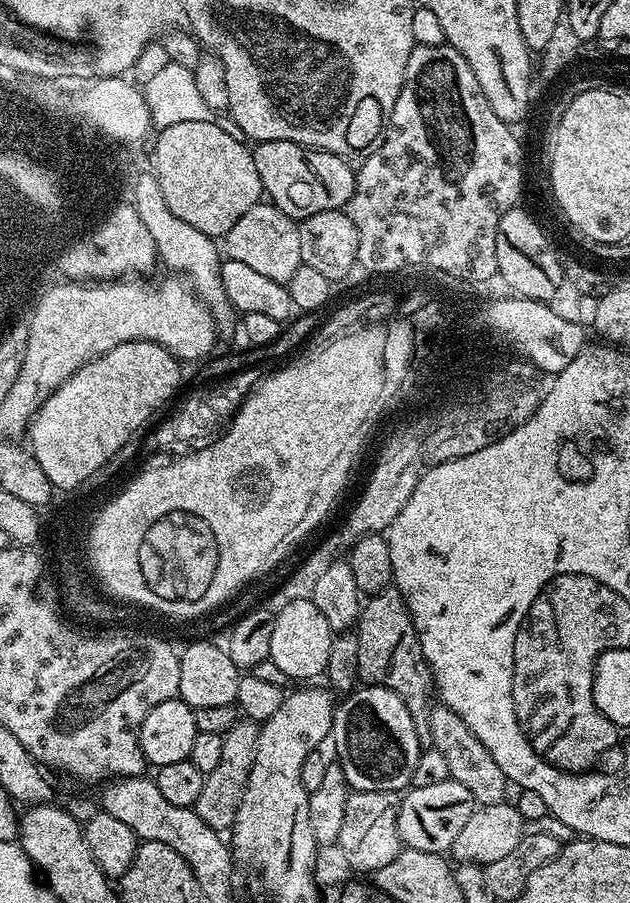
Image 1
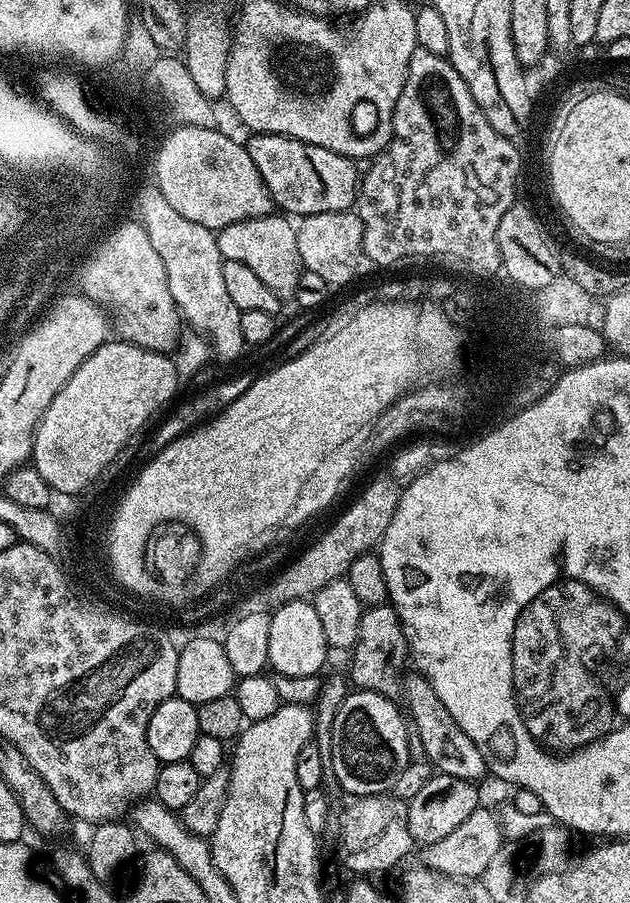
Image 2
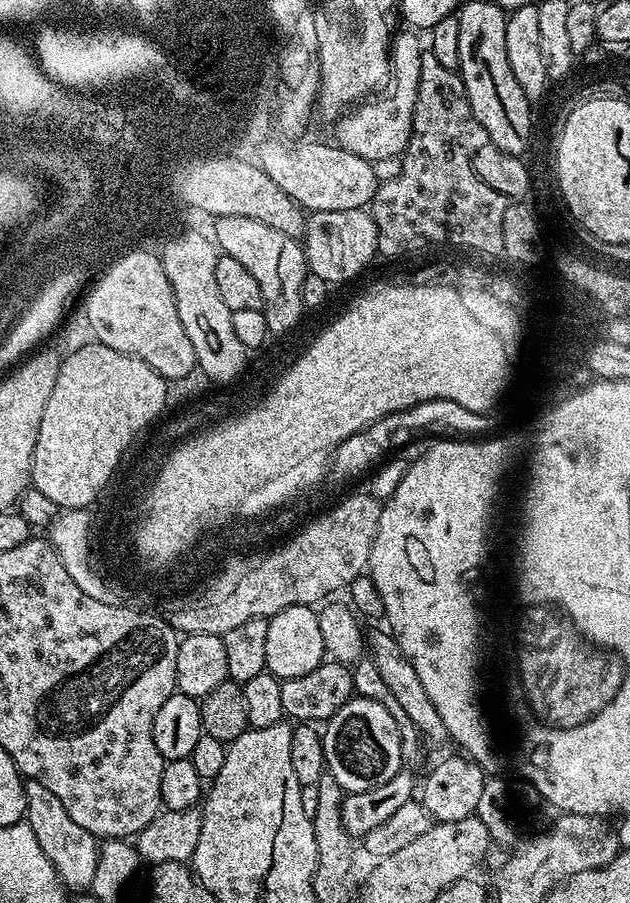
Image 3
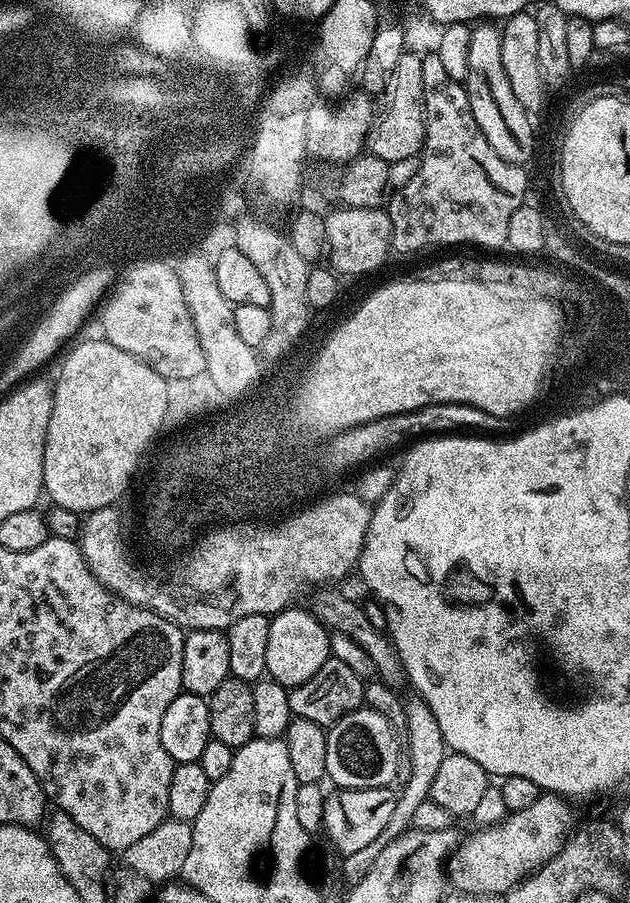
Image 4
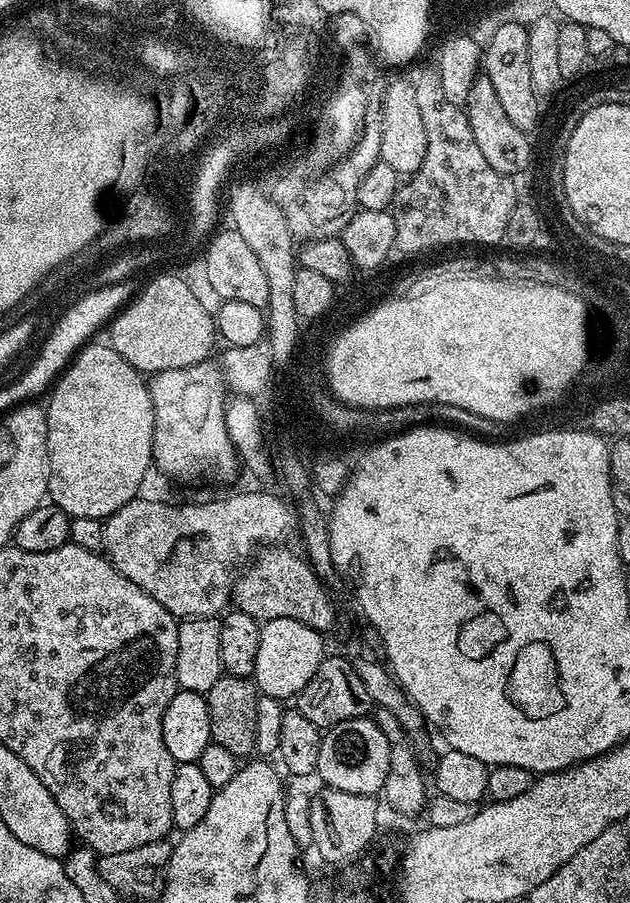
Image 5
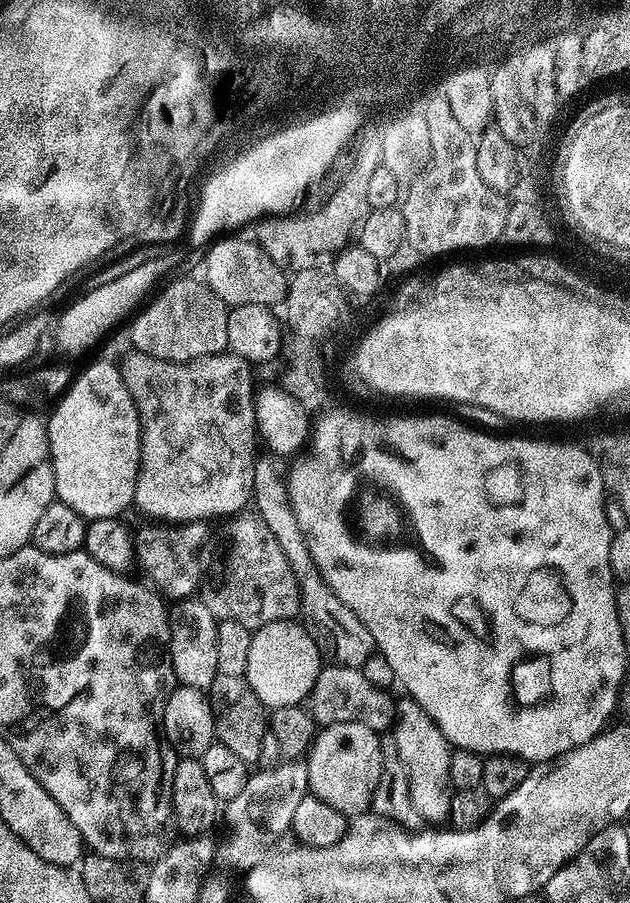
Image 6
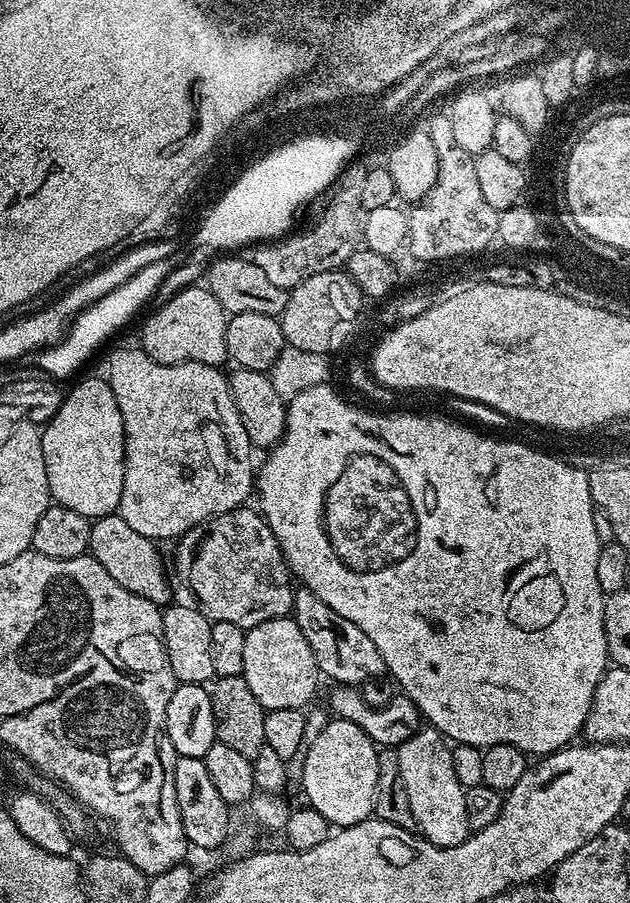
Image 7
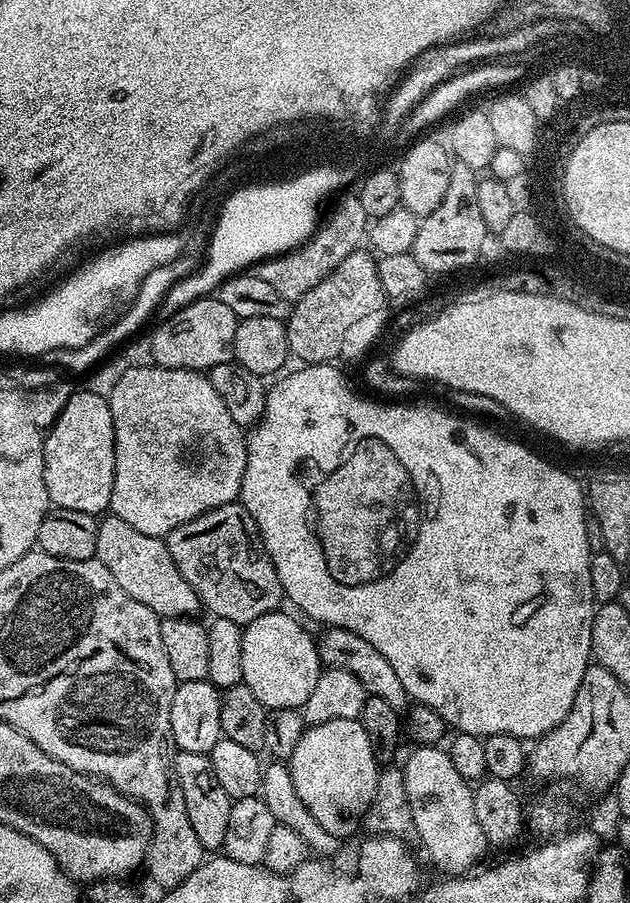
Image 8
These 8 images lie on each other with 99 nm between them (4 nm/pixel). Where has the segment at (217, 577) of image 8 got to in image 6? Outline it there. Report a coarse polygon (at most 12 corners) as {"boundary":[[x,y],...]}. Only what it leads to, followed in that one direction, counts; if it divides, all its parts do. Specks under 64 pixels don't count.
{"boundary":[[257,514],[228,528],[217,621],[301,615],[299,582]]}

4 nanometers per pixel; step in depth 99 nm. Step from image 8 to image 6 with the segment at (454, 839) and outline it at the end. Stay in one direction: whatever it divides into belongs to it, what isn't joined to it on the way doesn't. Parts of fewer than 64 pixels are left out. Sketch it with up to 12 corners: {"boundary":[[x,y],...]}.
{"boundary":[[404,694],[394,735],[426,822],[447,821],[453,749]]}

